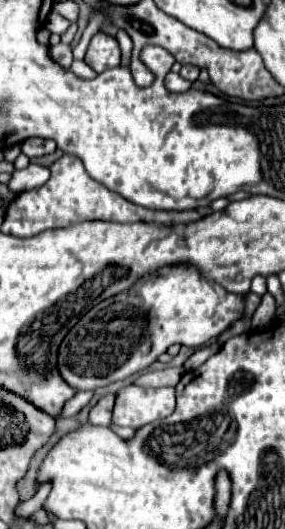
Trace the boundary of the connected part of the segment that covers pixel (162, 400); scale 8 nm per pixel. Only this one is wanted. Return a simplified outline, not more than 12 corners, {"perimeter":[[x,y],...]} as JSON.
{"perimeter":[[175,387],[117,391],[113,423],[143,427],[171,415]]}

